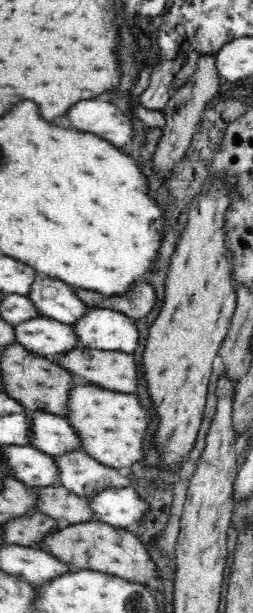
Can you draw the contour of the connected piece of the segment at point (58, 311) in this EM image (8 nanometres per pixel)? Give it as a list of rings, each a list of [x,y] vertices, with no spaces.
[[[37,277],[27,298],[39,313],[72,326],[87,313],[88,305],[75,294],[73,287],[50,277]]]

